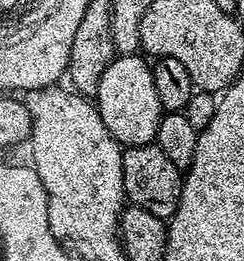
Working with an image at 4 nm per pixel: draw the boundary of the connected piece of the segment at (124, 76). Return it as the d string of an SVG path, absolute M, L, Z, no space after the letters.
M122 53L114 57L112 64L103 72L95 95L95 105L103 124L110 130L114 140L122 147L147 146L156 139L162 108L155 92L155 80L150 63L137 54Z

